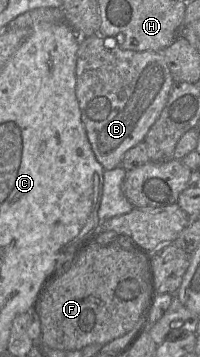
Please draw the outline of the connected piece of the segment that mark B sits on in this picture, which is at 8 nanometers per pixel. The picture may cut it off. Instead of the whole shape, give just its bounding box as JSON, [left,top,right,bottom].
[76,37,175,170]

